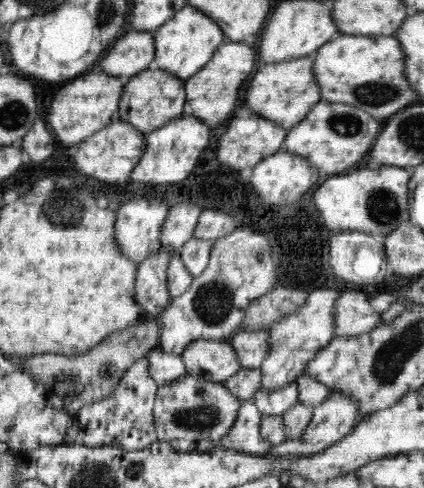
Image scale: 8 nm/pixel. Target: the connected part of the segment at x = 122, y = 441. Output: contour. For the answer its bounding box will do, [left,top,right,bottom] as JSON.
[77,355,158,451]

